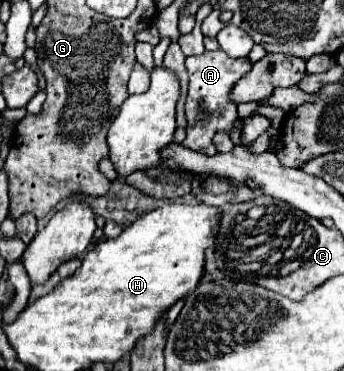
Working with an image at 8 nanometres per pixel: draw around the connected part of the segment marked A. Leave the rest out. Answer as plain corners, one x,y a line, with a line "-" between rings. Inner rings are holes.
222,50
204,52
200,56
186,58
190,86
186,98
186,140
182,142
182,146
210,156
218,152
212,142
214,134
218,132
230,134
234,130
234,122
238,120
238,110
236,110
238,104
230,100
232,86
236,86
236,82
244,78
248,70
252,70
252,64
254,62
250,58
228,58
228,54
224,54

